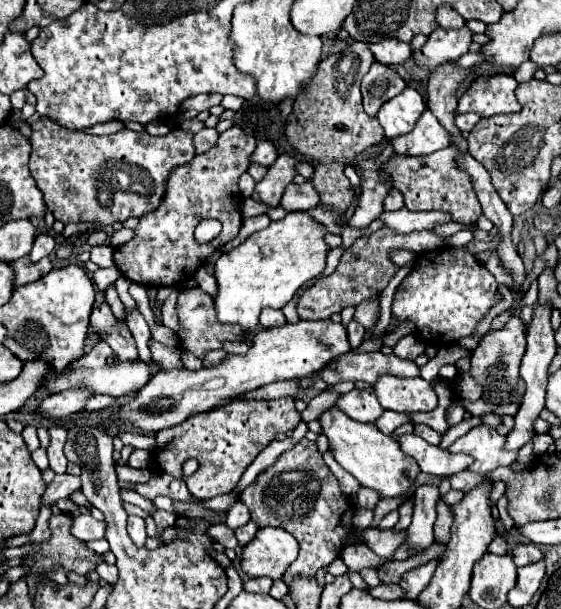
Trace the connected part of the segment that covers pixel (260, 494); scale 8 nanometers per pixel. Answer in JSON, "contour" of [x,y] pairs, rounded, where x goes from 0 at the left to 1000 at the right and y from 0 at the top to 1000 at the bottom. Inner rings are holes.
{"contour":[[[545,719],[520,739],[506,742],[488,765],[471,772],[428,811],[428,824],[446,837],[446,851],[463,867],[499,864],[531,887],[535,910],[503,946],[510,959],[531,946],[560,949],[570,933],[606,916],[631,870],[631,831],[610,811],[602,785],[578,762],[563,726]]]}

